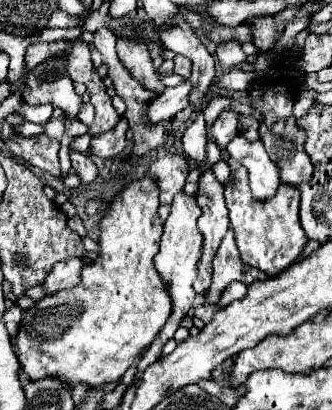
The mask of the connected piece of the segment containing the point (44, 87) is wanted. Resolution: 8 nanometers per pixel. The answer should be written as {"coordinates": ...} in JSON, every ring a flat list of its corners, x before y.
{"coordinates":[[50,56,48,60,36,64,28,72,26,90,24,90,26,104,38,106,48,102,64,110,68,118,76,120,82,106,82,98,74,92,74,84,70,76,58,76,58,80,38,80,38,72,42,72,42,68,54,68,54,72,62,72,62,60,54,60,54,56]]}

